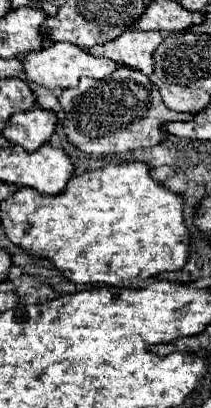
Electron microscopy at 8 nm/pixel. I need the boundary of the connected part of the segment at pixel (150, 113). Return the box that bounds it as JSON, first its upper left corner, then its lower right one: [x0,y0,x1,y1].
[59,67,193,155]

